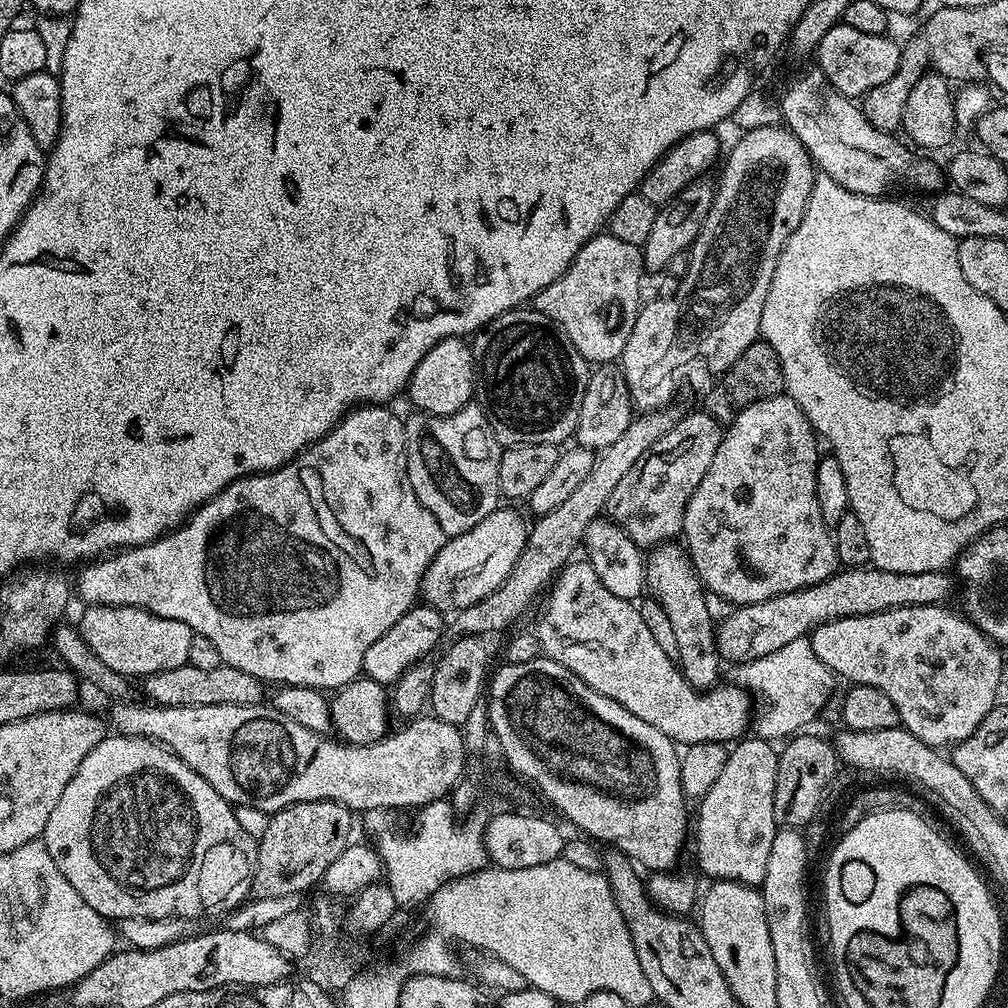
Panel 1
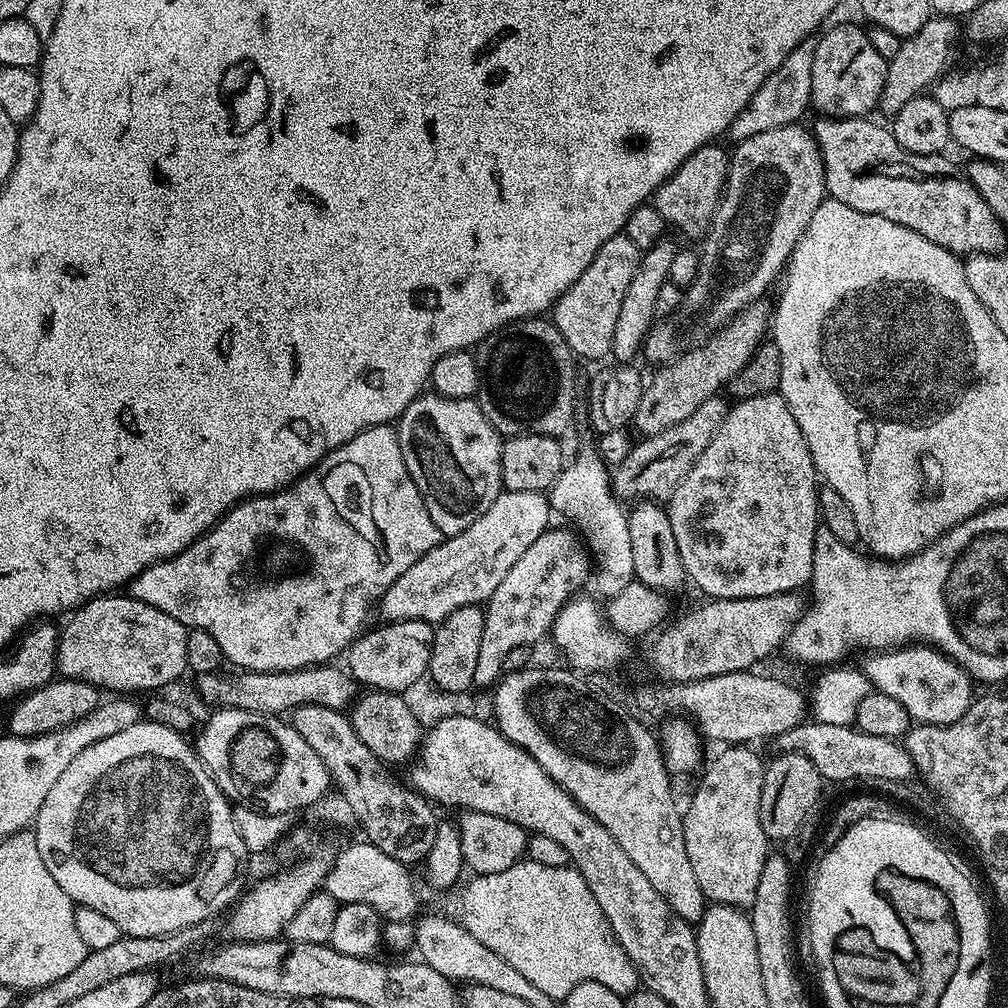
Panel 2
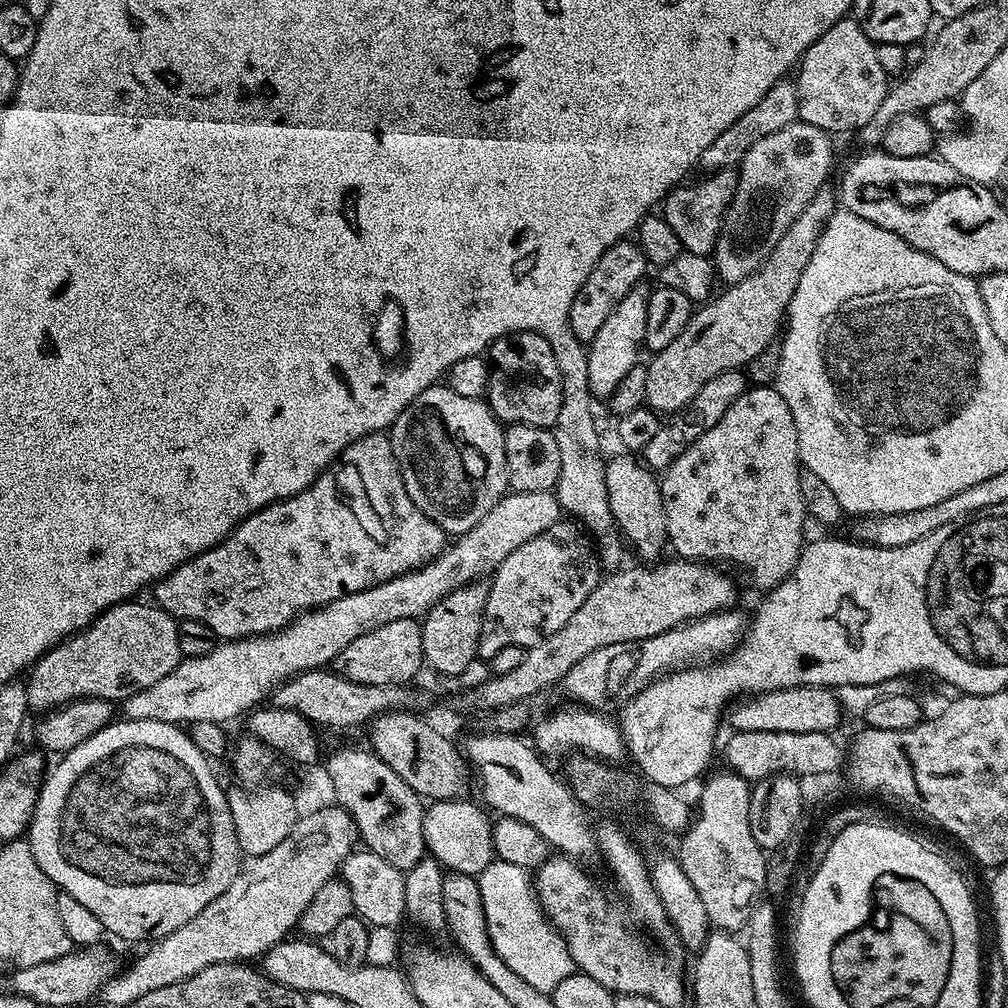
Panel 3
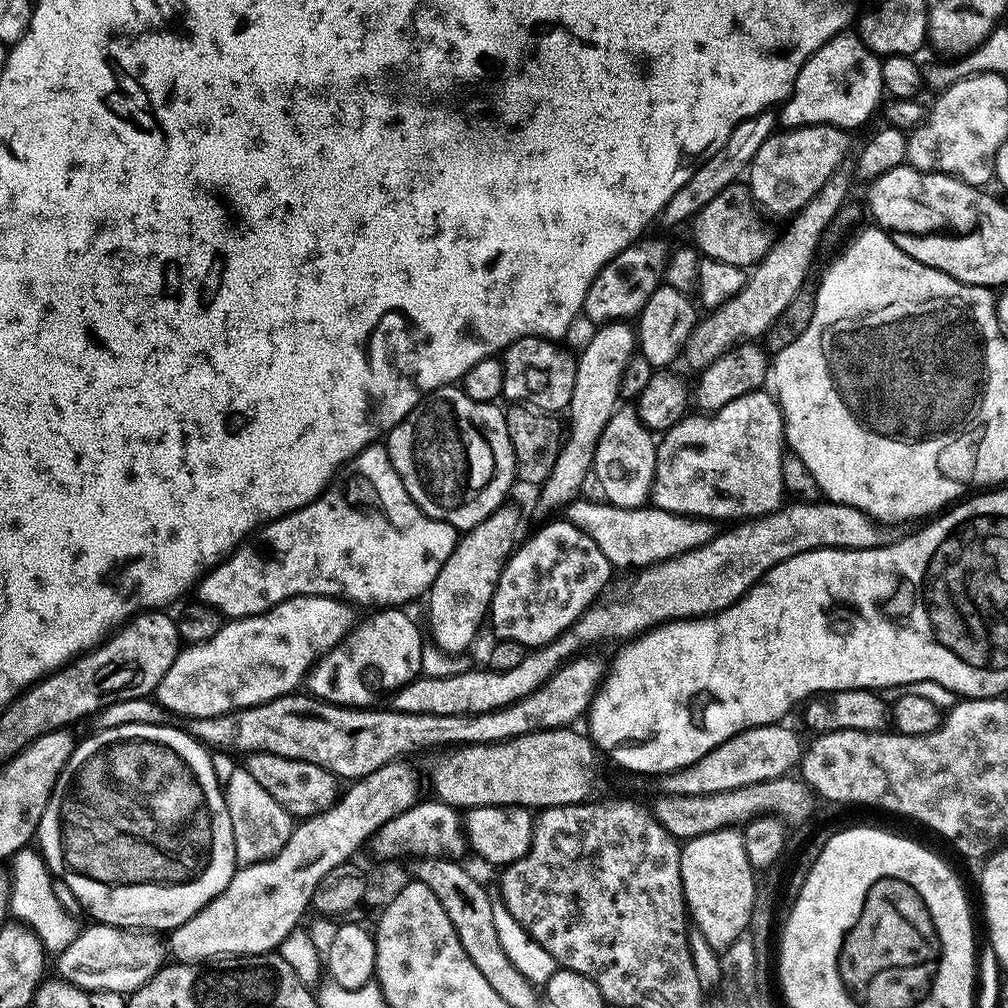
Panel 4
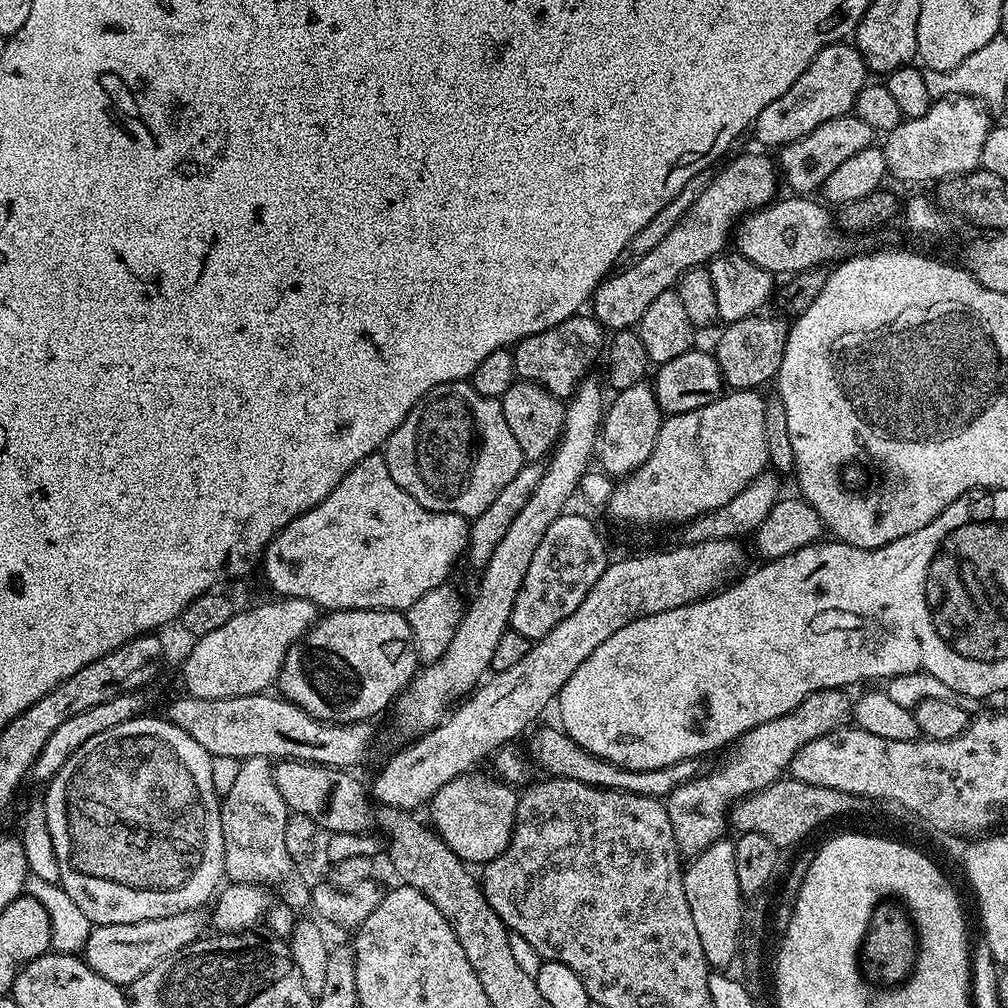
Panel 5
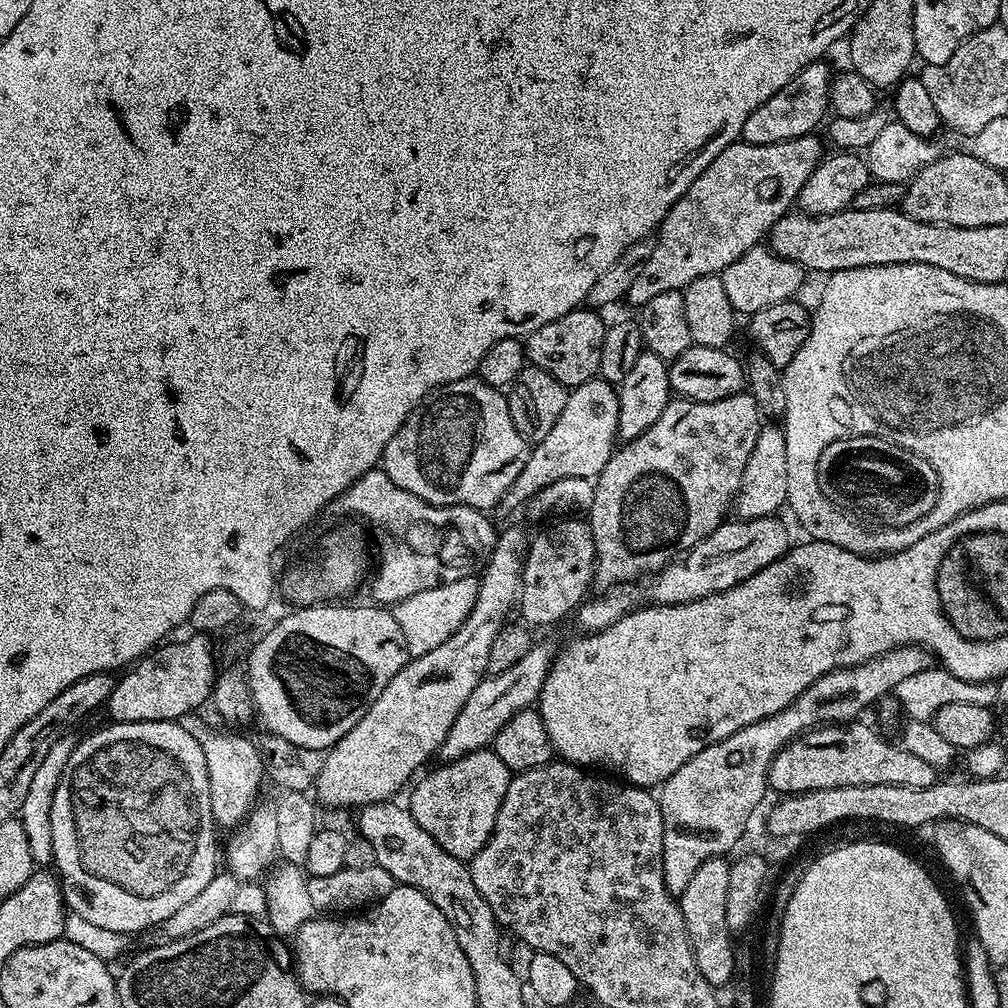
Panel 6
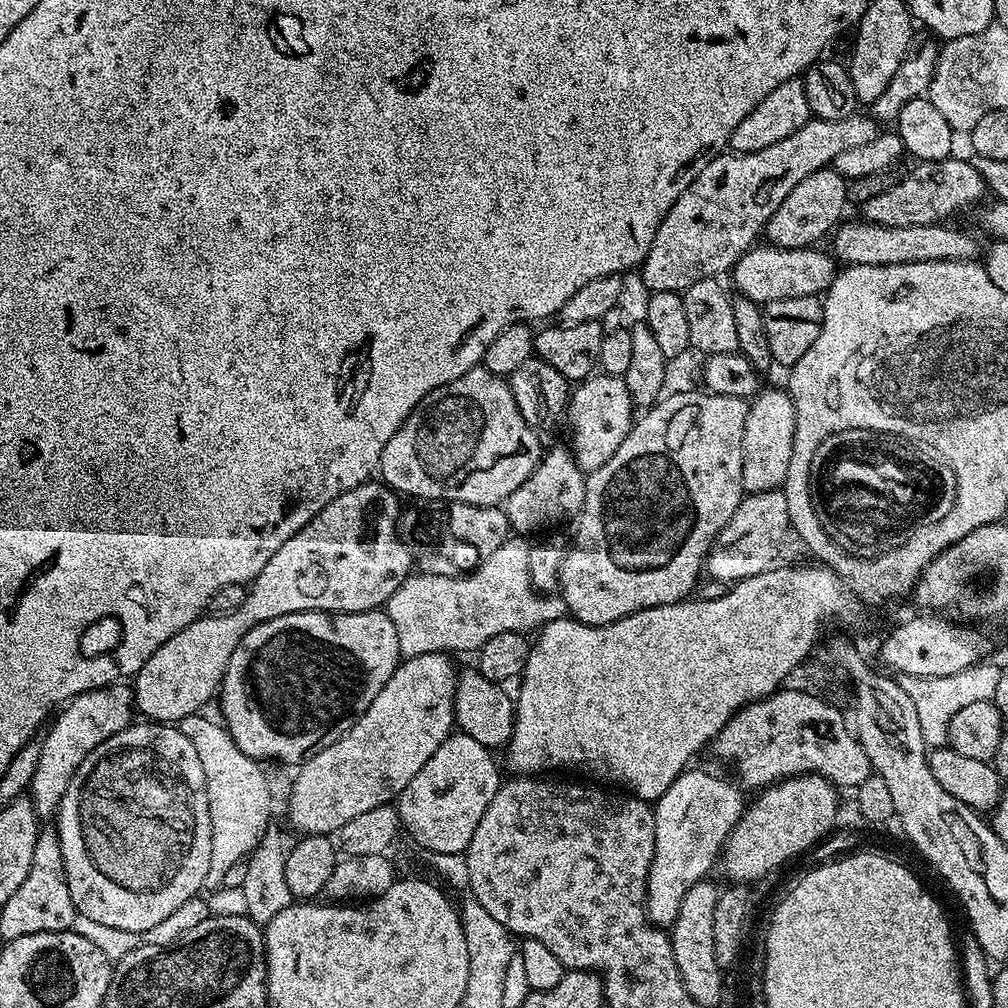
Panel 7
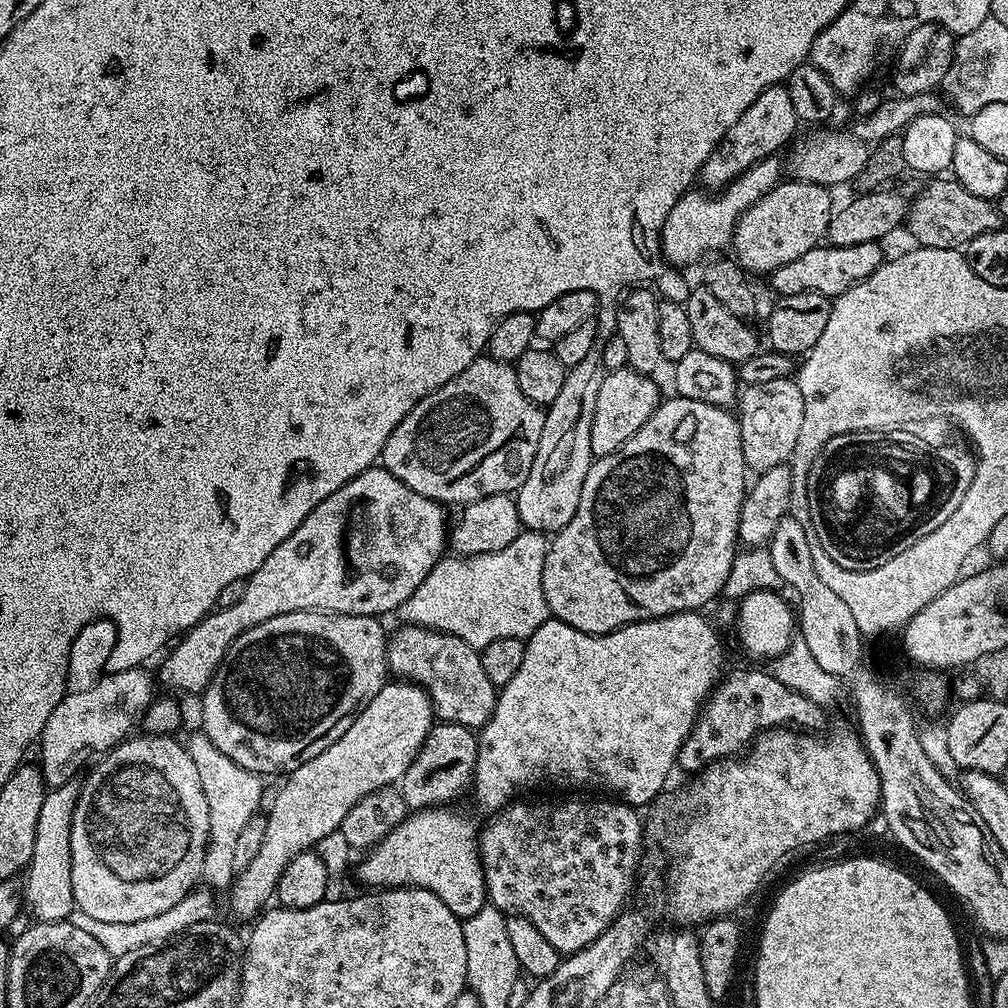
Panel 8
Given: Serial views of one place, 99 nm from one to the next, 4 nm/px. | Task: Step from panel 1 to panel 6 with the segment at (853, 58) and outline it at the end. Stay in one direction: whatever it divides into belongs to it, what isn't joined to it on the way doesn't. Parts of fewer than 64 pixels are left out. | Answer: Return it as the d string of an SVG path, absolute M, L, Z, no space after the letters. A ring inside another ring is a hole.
M824 62L811 64L794 74L794 78L790 78L790 82L786 82L778 94L766 98L766 102L762 102L762 106L758 106L758 110L746 118L746 126L742 126L740 131L743 143L773 144L815 133L816 127L825 123L830 112L829 96L833 79L834 72Z

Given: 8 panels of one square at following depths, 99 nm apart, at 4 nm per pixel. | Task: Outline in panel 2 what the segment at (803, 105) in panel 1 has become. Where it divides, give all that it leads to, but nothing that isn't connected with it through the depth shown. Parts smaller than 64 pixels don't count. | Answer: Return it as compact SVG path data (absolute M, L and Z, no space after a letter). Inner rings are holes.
M820 118L814 127L816 144L824 156L824 187L833 200L859 212L878 214L906 226L930 242L938 242L957 254L1000 254L1005 251L1006 228L983 201L982 195L963 175L952 176L947 155L919 156L898 146L891 127L875 124L872 118Z

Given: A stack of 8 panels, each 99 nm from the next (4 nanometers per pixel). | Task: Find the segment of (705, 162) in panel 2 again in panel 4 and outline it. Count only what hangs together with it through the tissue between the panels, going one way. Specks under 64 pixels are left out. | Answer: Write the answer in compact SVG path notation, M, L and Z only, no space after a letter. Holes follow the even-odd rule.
M737 182L726 186L722 194L718 194L702 210L698 210L690 221L692 228L691 243L701 257L730 262L730 266L748 270L760 263L774 243L774 233L760 221L761 209L756 199L752 197L752 190L747 183Z

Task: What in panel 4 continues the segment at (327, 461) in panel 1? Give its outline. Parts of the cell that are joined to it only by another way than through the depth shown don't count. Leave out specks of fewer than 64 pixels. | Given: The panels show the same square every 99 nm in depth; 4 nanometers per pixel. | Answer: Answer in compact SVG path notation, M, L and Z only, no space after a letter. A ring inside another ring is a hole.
M377 442L362 449L353 460L348 461L340 469L336 479L324 489L317 500L263 525L255 535L245 540L231 556L227 556L216 567L209 568L195 585L194 596L199 603L210 606L214 611L219 612L221 617L228 620L241 620L247 616L257 616L270 610L278 602L286 602L286 598L294 598L295 596L336 596L339 600L355 602L357 605L364 604L367 600L388 600L384 602L392 606L404 606L407 600L412 600L415 596L423 597L432 587L434 578L438 578L438 570L442 570L446 558L450 558L457 539L457 528L441 520L430 518L416 505L414 498L410 498L410 494L406 494L406 486L398 483L398 470L394 470L394 462L390 462L387 447L383 443Z

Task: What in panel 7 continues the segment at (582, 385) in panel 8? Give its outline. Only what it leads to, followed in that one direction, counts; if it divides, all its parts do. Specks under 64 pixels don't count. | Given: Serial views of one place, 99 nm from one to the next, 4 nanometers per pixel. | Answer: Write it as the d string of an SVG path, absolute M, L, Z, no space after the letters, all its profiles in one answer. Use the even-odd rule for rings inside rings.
M558 446L543 455L535 471L510 494L502 507L508 516L508 526L521 537L532 538L535 532L550 528L568 518L573 519L585 504L585 473L576 464L575 455L569 447Z

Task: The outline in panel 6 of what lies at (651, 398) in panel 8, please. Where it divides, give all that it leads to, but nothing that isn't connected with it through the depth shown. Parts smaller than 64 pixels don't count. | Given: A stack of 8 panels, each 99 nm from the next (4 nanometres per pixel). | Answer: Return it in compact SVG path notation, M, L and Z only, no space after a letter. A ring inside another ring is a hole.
M599 378L587 380L586 382L582 382L582 386L571 389L566 398L566 406L562 406L562 414L558 414L558 422L554 422L550 434L546 434L546 438L542 438L542 442L538 442L529 451L526 462L518 474L518 478L514 478L514 482L510 482L510 490L506 490L506 494L501 498L498 505L499 511L516 512L519 508L521 511L527 505L528 501L531 500L532 496L536 495L544 487L550 486L555 480L592 480L599 476L600 472L606 466L606 462L610 462L613 451L618 444L616 431L618 430L619 401L620 398L617 389Z

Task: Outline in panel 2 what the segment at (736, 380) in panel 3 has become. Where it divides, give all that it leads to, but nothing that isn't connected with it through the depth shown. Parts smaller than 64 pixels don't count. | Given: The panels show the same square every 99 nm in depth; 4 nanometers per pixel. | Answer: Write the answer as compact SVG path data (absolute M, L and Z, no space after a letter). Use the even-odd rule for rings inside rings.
M720 394L711 396L709 400L702 402L702 406L698 406L698 410L694 410L694 414L690 414L690 418L678 422L678 426L670 426L670 430L662 430L662 434L641 439L641 444L640 441L633 443L630 454L626 454L626 458L622 458L622 462L615 465L611 473L612 491L617 497L625 501L635 501L637 498L651 498L656 502L667 501L678 482L686 478L702 450L710 446L710 438L714 438L718 426L722 426L722 422L728 417L730 404L722 397Z

